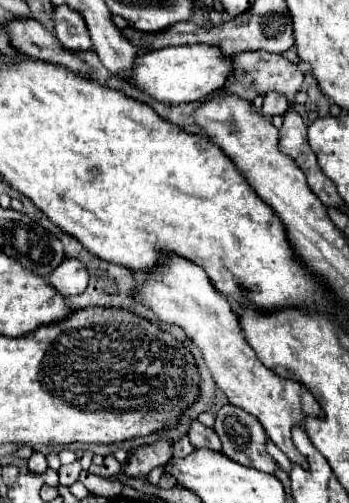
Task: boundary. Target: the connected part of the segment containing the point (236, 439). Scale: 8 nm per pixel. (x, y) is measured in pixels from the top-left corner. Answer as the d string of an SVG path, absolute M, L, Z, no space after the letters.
M226 403L216 413L214 431L222 441L222 453L226 457L240 465L274 473L276 463L264 449L266 431L262 431L262 423L258 423L254 415L246 415L242 407Z

